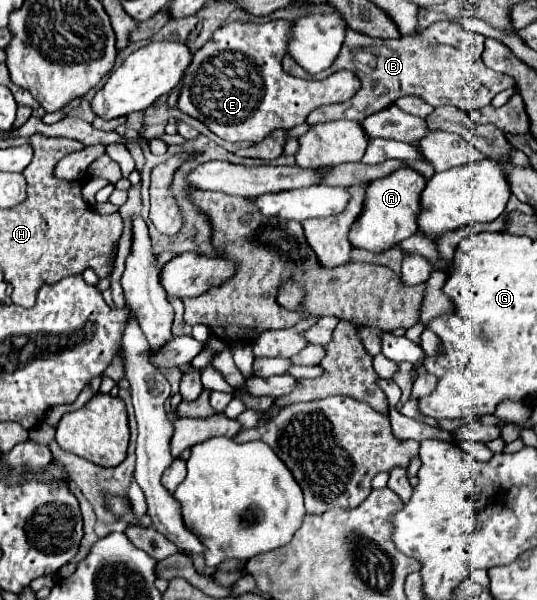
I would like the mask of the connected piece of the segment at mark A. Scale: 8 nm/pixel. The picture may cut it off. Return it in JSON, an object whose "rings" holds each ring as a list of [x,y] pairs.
{"rings":[[[399,168],[385,178],[373,180],[365,188],[365,202],[361,214],[355,218],[349,240],[355,248],[371,250],[371,252],[385,252],[391,246],[399,244],[401,240],[413,236],[417,232],[417,214],[419,214],[419,194],[425,188],[425,178],[411,170]]]}

